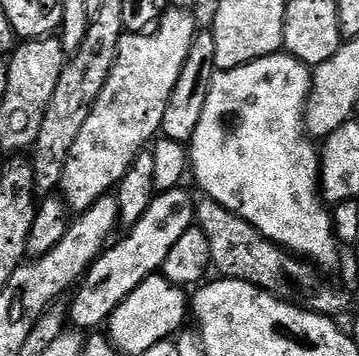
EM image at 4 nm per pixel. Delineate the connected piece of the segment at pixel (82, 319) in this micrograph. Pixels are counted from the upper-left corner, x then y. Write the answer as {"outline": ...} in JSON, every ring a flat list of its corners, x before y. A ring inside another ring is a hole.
{"outline":[[184,188,157,193,150,208,146,208,142,220,138,220,138,224,130,227,128,235,121,242,113,241,89,266,88,273,71,295,71,325,73,322,74,325,81,326,76,328,84,332,92,332,103,327,108,317,118,308,118,304,122,304,122,300,126,300,126,296,130,296,130,292,134,292,134,288,142,284,142,280,146,280,163,267,170,248,174,248,174,243,182,237,182,232,192,227,195,217,194,198,191,198]]}

